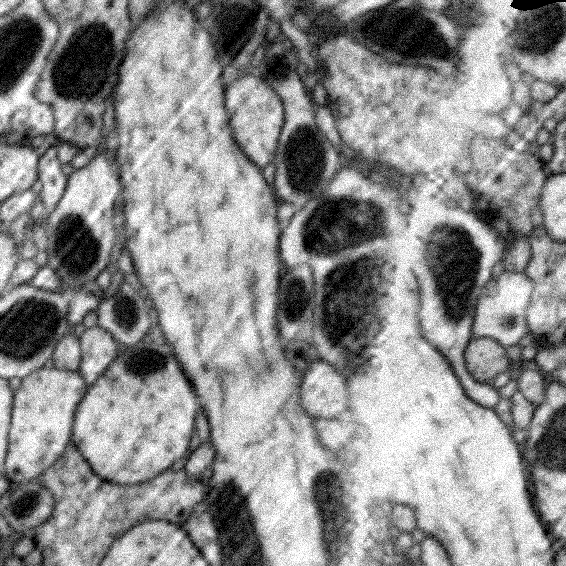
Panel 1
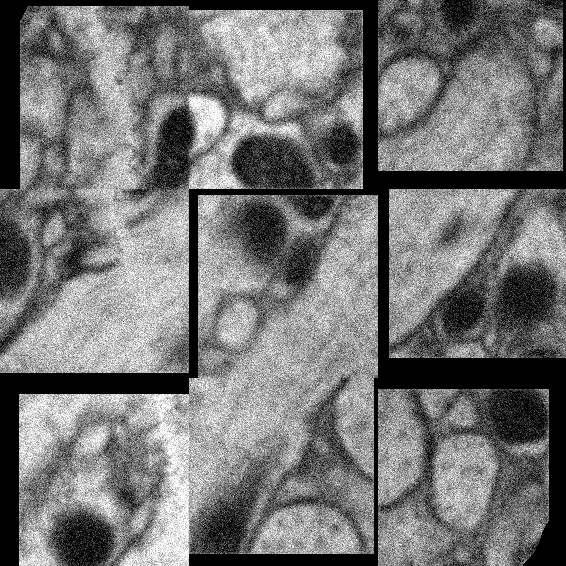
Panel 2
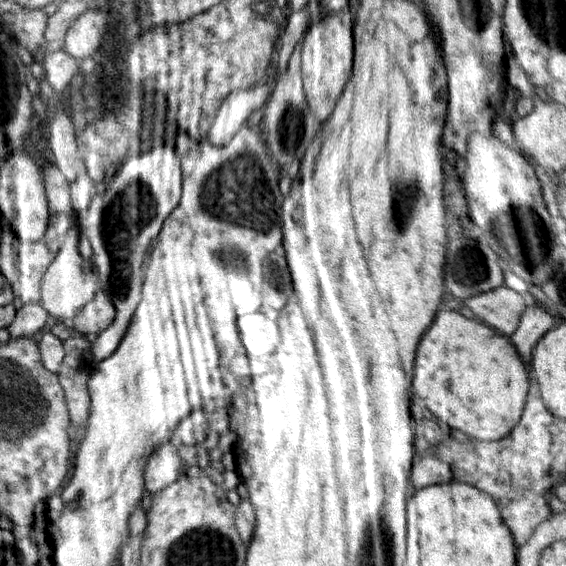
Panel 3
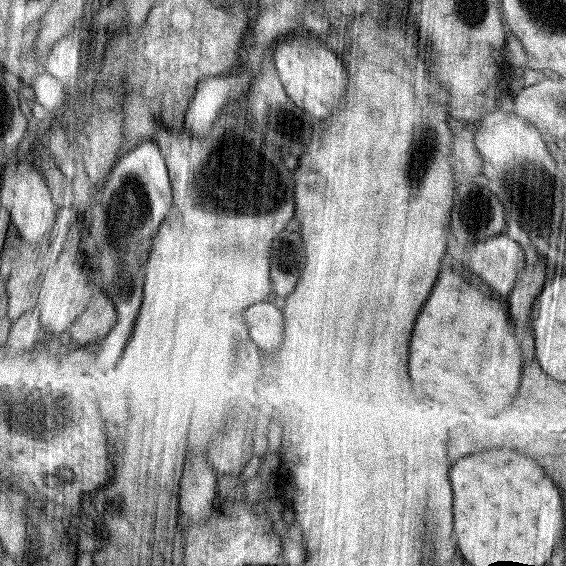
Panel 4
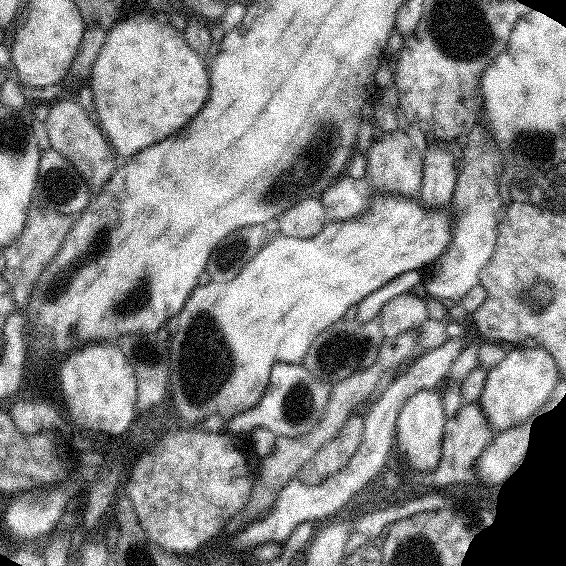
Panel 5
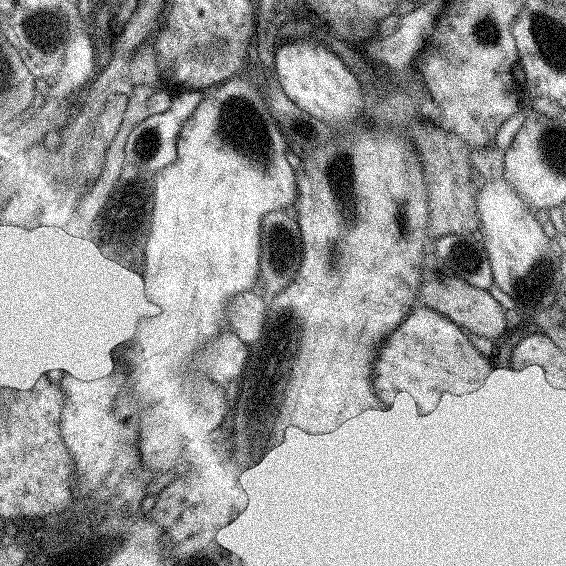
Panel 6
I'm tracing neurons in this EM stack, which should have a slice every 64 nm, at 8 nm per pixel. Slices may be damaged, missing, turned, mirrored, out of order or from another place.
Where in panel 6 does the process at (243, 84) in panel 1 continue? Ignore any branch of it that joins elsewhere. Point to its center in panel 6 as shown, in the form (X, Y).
(319, 84)

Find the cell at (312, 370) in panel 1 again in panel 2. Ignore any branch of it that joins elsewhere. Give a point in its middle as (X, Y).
(239, 319)

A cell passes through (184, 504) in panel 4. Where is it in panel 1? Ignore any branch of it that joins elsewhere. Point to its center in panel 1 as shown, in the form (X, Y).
(437, 565)

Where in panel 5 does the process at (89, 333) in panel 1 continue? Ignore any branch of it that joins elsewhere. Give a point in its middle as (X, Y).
(71, 133)

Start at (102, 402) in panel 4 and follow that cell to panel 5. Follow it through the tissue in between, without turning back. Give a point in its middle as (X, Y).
(450, 276)

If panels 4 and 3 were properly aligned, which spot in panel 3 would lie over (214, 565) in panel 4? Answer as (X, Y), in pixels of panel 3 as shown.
(174, 523)

